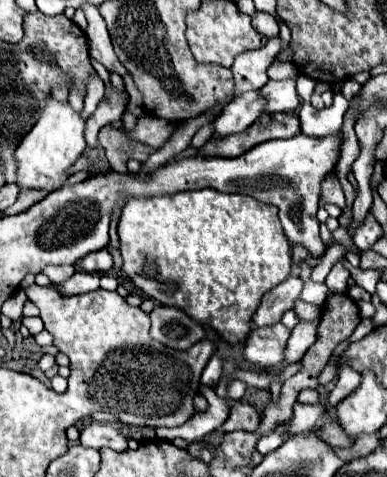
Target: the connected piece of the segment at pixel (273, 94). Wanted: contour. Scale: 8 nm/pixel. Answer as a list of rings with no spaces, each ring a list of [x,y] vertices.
[[[270,79],[262,89],[262,99],[266,101],[266,113],[292,113],[298,107],[298,95],[296,95],[296,81],[284,79],[274,81]]]

